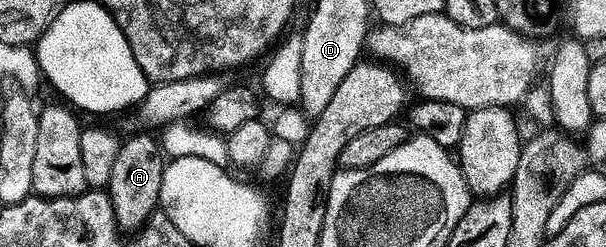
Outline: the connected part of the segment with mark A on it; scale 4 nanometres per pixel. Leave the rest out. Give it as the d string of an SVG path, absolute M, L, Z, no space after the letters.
M141 134L122 141L119 160L111 171L107 193L113 205L113 215L123 228L143 223L153 213L158 213L163 192L163 176L167 165L160 141L154 136Z

